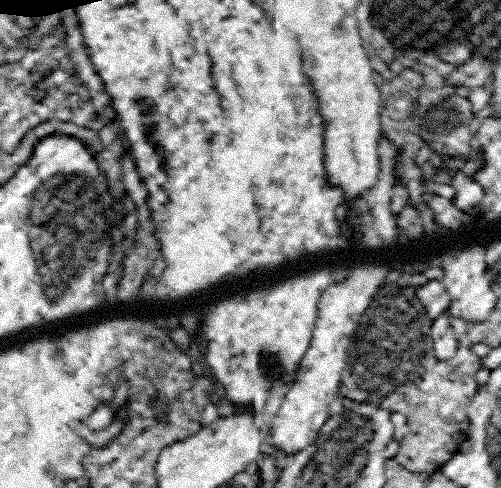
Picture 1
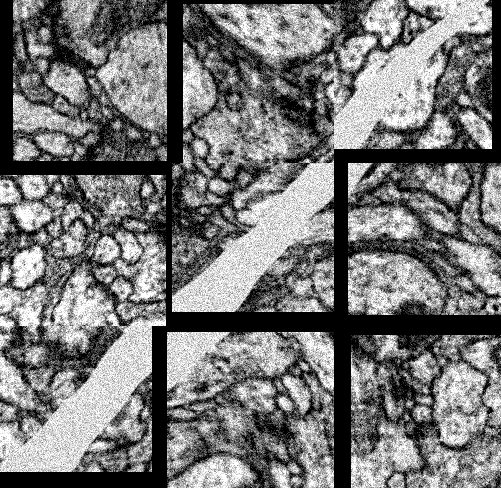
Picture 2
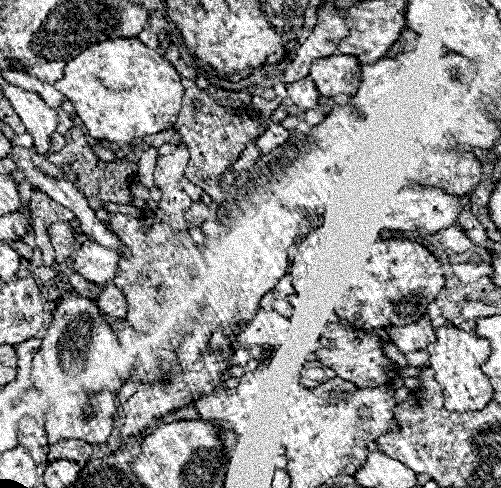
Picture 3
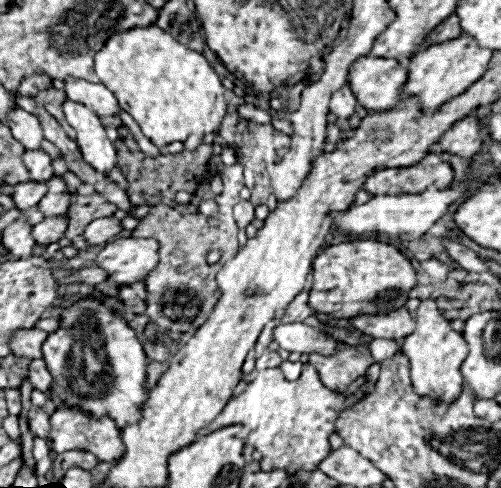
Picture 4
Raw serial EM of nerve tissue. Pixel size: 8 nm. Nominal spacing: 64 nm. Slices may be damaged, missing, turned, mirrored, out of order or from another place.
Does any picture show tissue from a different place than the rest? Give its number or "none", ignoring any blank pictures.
1

